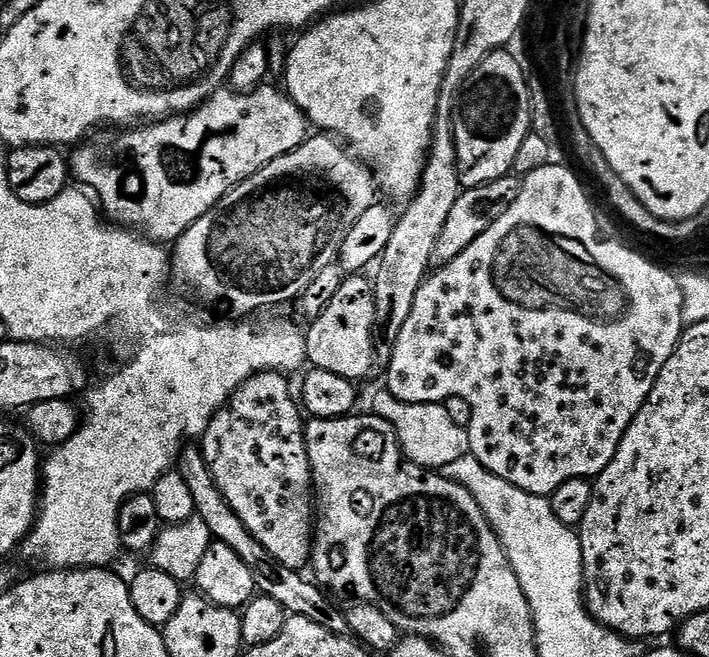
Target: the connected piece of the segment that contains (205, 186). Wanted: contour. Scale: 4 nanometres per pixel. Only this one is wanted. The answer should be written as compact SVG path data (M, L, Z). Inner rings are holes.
M265 82L252 92L218 90L191 112L148 122L143 126L97 131L71 149L71 175L77 185L94 193L103 215L111 223L129 230L139 230L152 242L175 242L235 184L241 184L262 170L262 166L274 162L274 158L282 158L282 154L290 154L290 150L308 141L310 125L306 113L279 87L271 88L270 85Z

